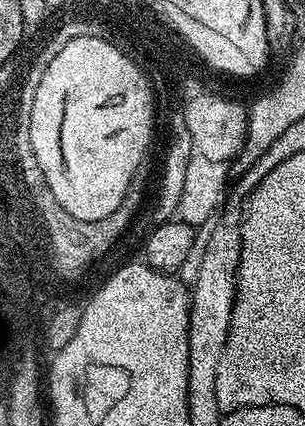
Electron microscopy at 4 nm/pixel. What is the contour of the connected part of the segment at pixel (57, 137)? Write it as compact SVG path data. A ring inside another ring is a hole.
M83 32L60 45L37 85L29 122L33 153L53 196L57 196L57 204L69 216L85 221L109 214L127 187L127 181L140 173L139 165L151 146L151 121L155 118L155 106L151 103L153 91L143 70L114 41L100 37Z

